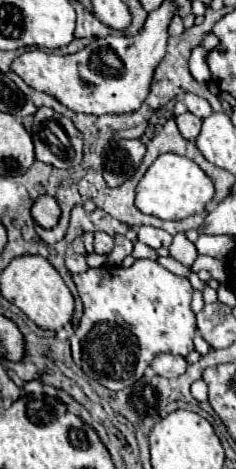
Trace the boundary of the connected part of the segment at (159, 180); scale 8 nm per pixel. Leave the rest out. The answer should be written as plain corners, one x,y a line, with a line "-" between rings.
161,154
145,172
137,186
135,206
143,214
151,214
163,220
181,220
191,214
205,212
207,204
215,196
215,186
211,178
189,158
179,154

